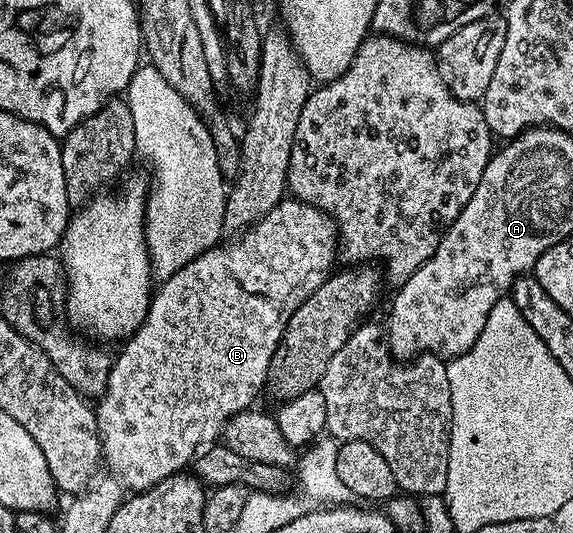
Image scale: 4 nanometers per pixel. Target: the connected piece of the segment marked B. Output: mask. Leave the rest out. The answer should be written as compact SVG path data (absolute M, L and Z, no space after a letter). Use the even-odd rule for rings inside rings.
M284 198L243 235L233 239L231 241L233 244L221 243L219 246L208 248L202 255L195 256L190 262L186 262L182 270L178 270L155 289L152 302L148 306L148 313L140 324L140 329L123 341L124 349L120 353L115 353L111 361L108 384L98 400L100 405L95 405L94 408L98 444L102 449L103 463L105 465L108 463L109 470L117 476L115 479L121 485L124 483L151 486L183 473L206 448L215 445L221 439L223 430L232 416L238 415L239 412L249 411L255 405L252 403L255 402L256 395L260 391L262 393L265 391L270 358L274 358L274 350L284 336L286 322L290 322L294 310L298 310L298 306L302 306L302 302L306 302L306 298L310 298L310 294L314 294L314 290L318 290L318 286L322 286L322 282L333 271L332 259L335 258L336 252L338 256L337 240L338 233L332 221L324 213L318 211L313 204L303 204L301 200L295 198Z

